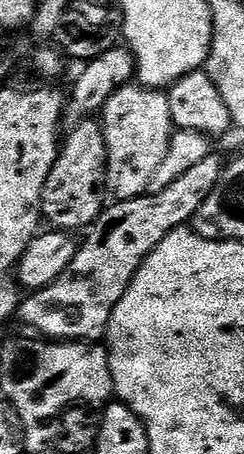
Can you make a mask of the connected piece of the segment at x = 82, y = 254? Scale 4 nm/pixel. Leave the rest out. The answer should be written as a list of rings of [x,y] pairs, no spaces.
[[[212,153],[205,157],[198,165],[193,165],[182,177],[177,177],[169,189],[161,189],[161,193],[152,195],[139,195],[135,199],[120,199],[112,202],[104,209],[98,219],[92,223],[86,232],[87,240],[84,238],[79,244],[79,251],[73,257],[73,261],[47,287],[41,287],[30,292],[31,295],[22,300],[17,312],[18,322],[25,326],[32,327],[32,332],[46,337],[52,341],[99,341],[106,336],[107,326],[113,317],[113,309],[121,297],[125,297],[125,289],[133,281],[137,269],[141,269],[143,259],[169,237],[171,231],[178,227],[188,226],[194,220],[197,209],[213,193],[213,189],[219,184],[225,166],[224,160],[219,160],[218,154]]]

